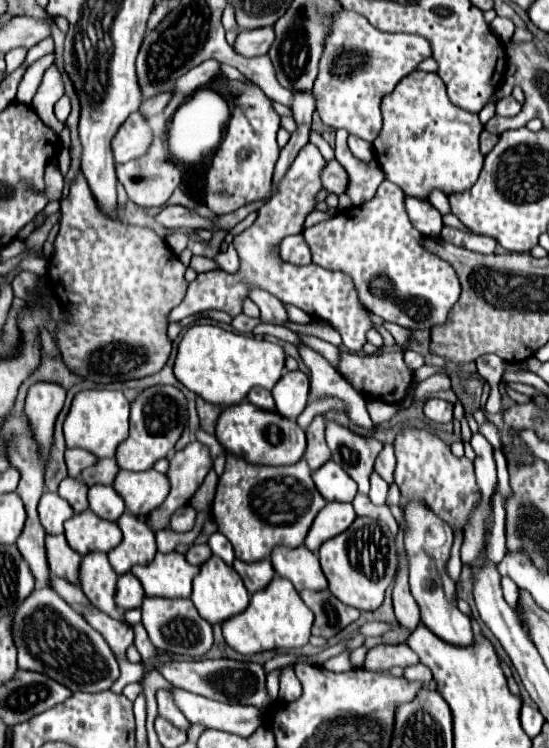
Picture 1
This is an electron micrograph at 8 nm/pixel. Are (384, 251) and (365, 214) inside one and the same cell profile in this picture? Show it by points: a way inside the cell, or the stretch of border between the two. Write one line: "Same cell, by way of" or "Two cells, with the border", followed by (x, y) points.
Same cell, by way of (373, 233)

